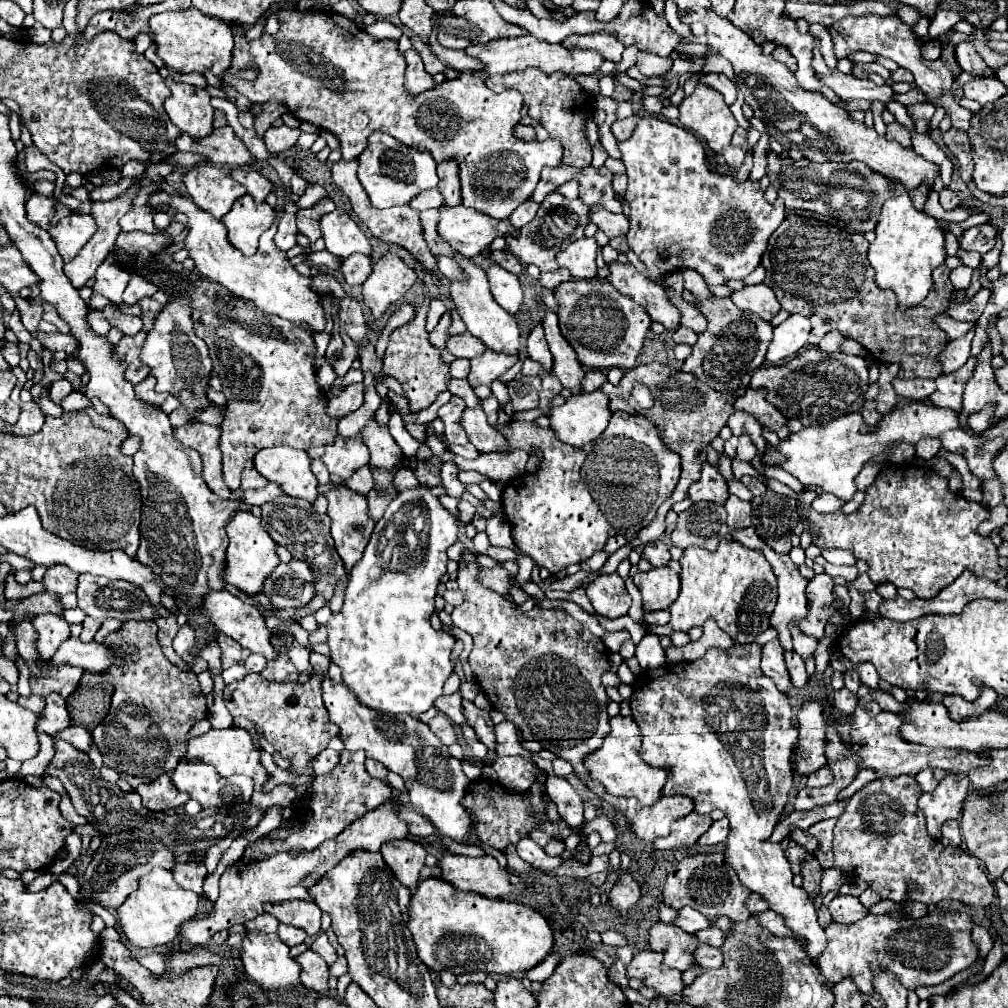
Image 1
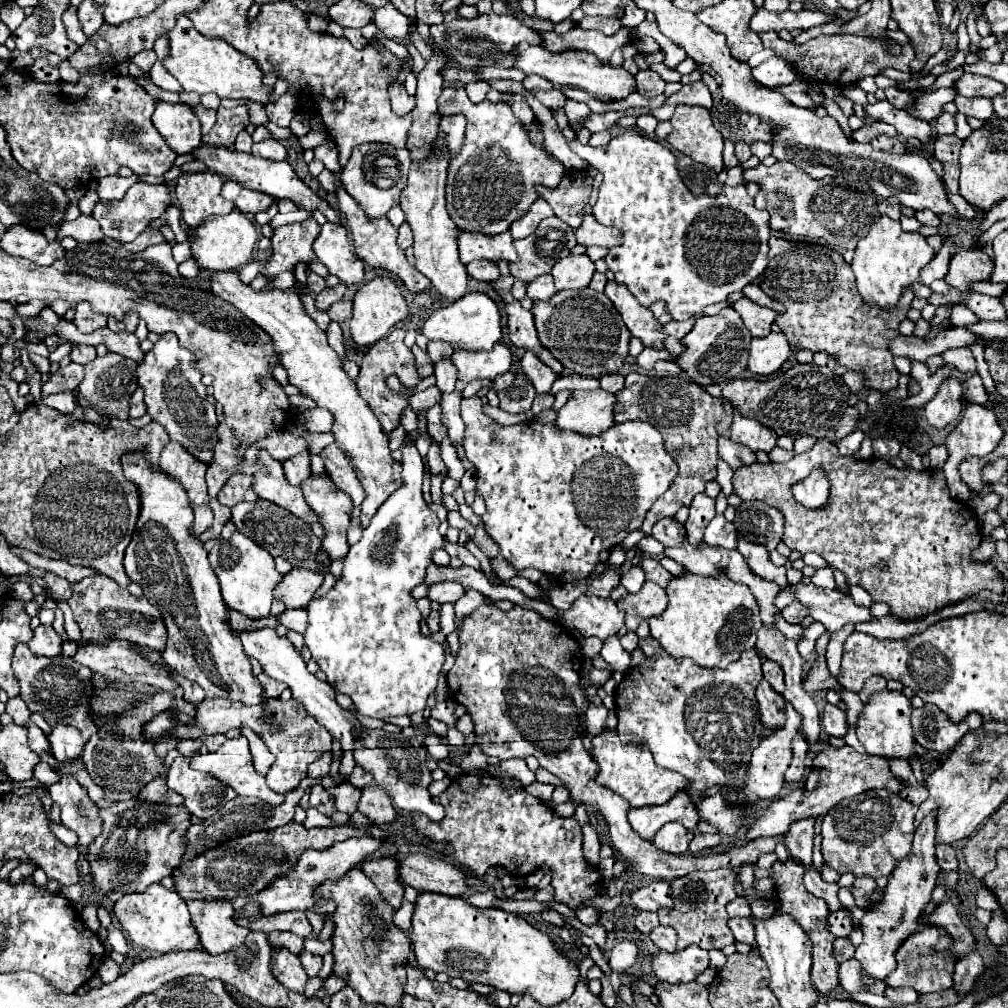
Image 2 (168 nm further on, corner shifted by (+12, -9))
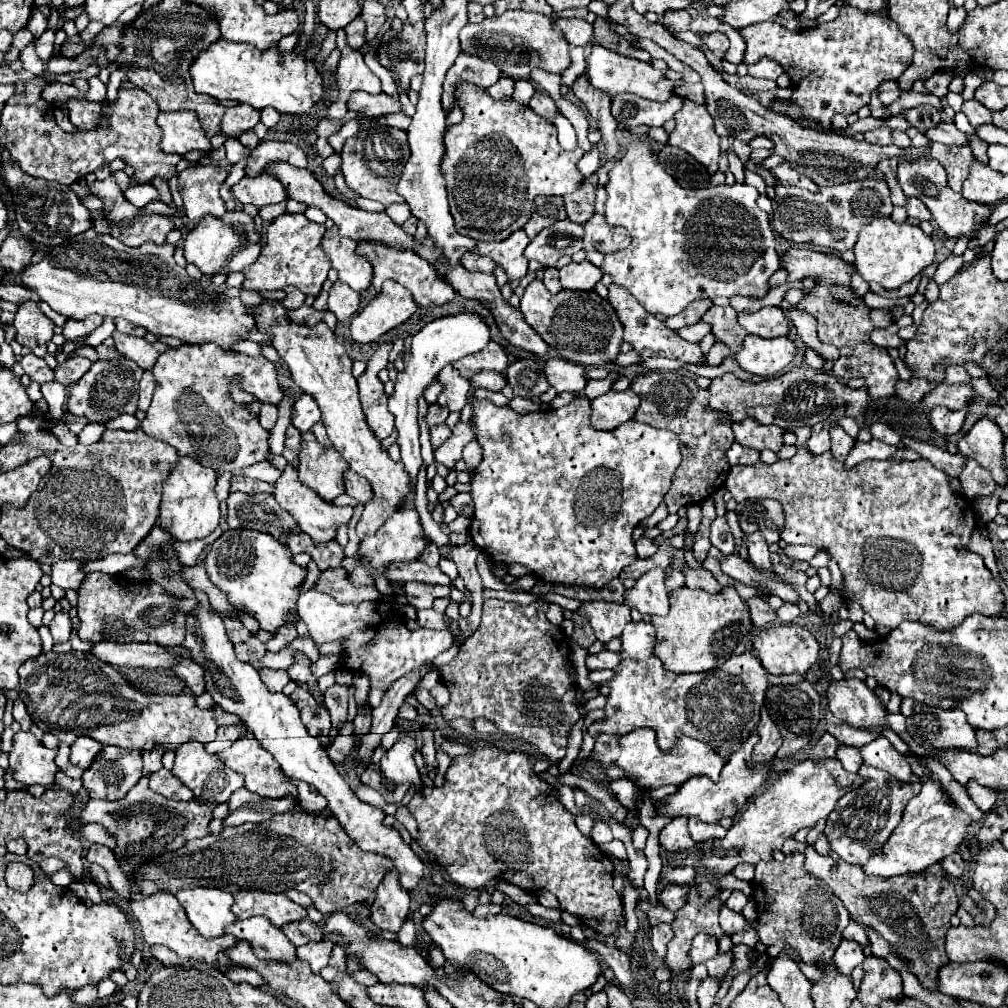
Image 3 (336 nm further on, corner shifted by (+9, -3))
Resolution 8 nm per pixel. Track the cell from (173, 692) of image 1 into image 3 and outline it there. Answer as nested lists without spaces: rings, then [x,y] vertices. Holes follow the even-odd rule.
[[[103,744],[103,750],[95,756],[91,766],[83,774],[83,786],[89,788],[91,798],[119,800],[123,798],[143,776],[143,750],[123,750],[111,744]]]

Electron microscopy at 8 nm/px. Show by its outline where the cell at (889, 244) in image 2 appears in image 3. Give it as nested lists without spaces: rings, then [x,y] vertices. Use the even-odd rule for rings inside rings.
[[[875,218],[871,224],[863,226],[859,240],[855,244],[855,266],[865,282],[877,282],[879,286],[893,290],[909,282],[923,268],[935,260],[935,248],[931,236],[927,236],[919,226],[897,224],[891,218]]]

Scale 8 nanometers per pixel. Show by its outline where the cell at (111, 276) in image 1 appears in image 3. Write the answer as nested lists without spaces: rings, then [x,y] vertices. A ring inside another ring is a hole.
[[[87,316],[83,320],[67,320],[63,326],[63,336],[67,340],[83,340],[87,334],[91,334],[97,326],[101,326],[103,316]]]

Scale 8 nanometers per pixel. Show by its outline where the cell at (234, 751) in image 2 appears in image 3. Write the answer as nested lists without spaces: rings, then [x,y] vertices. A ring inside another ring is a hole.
[[[241,736],[227,750],[215,754],[227,768],[245,776],[245,788],[267,798],[281,798],[295,792],[295,786],[283,780],[279,764],[253,736]]]

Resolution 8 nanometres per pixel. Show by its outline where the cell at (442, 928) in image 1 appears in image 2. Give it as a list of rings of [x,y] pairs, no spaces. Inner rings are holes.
[[[420,894],[414,906],[410,938],[420,968],[488,984],[508,994],[530,994],[542,1006],[564,1002],[580,980],[578,966],[524,918],[504,910],[474,908],[464,898]]]

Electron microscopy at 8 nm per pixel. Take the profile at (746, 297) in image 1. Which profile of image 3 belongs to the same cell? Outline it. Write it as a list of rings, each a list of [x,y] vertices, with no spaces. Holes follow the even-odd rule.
[[[765,306],[757,312],[741,312],[739,324],[755,336],[777,338],[789,334],[789,322],[779,306]]]

